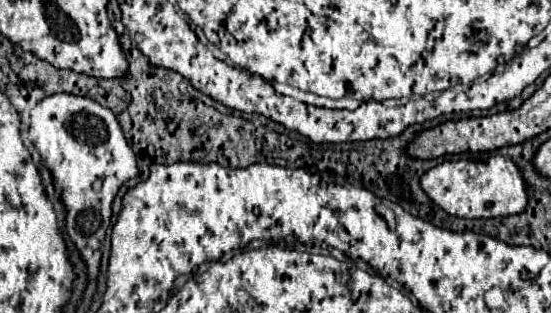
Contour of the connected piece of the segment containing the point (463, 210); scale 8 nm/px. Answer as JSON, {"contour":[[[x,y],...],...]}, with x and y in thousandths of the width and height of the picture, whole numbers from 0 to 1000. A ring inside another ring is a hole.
{"contour":[[[889,498],[882,511],[802,518],[766,562],[770,613],[813,684],[835,696],[911,696],[947,684],[962,652],[962,607],[936,518],[918,498]]]}

